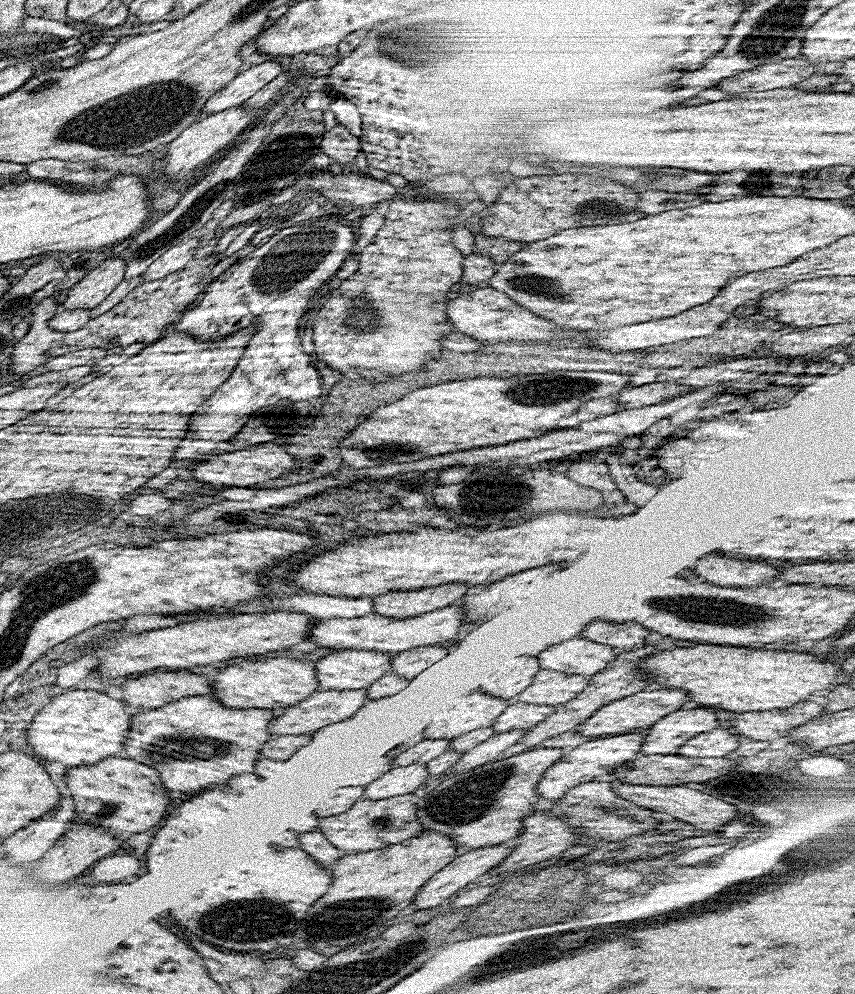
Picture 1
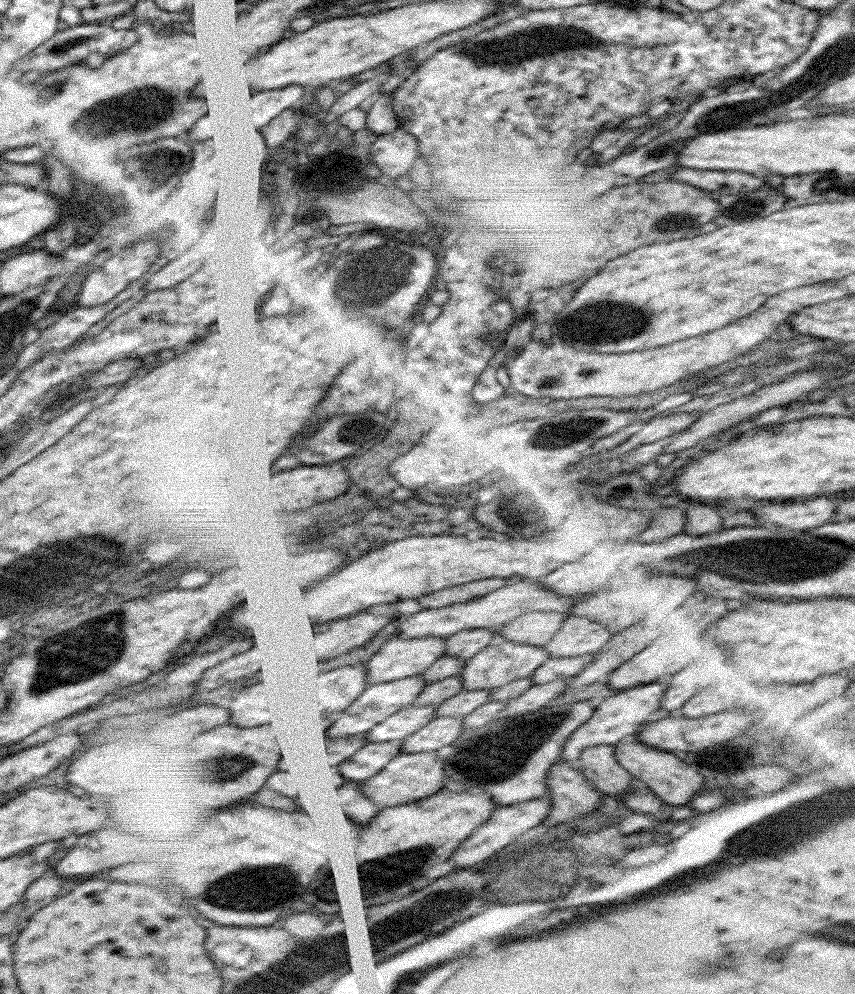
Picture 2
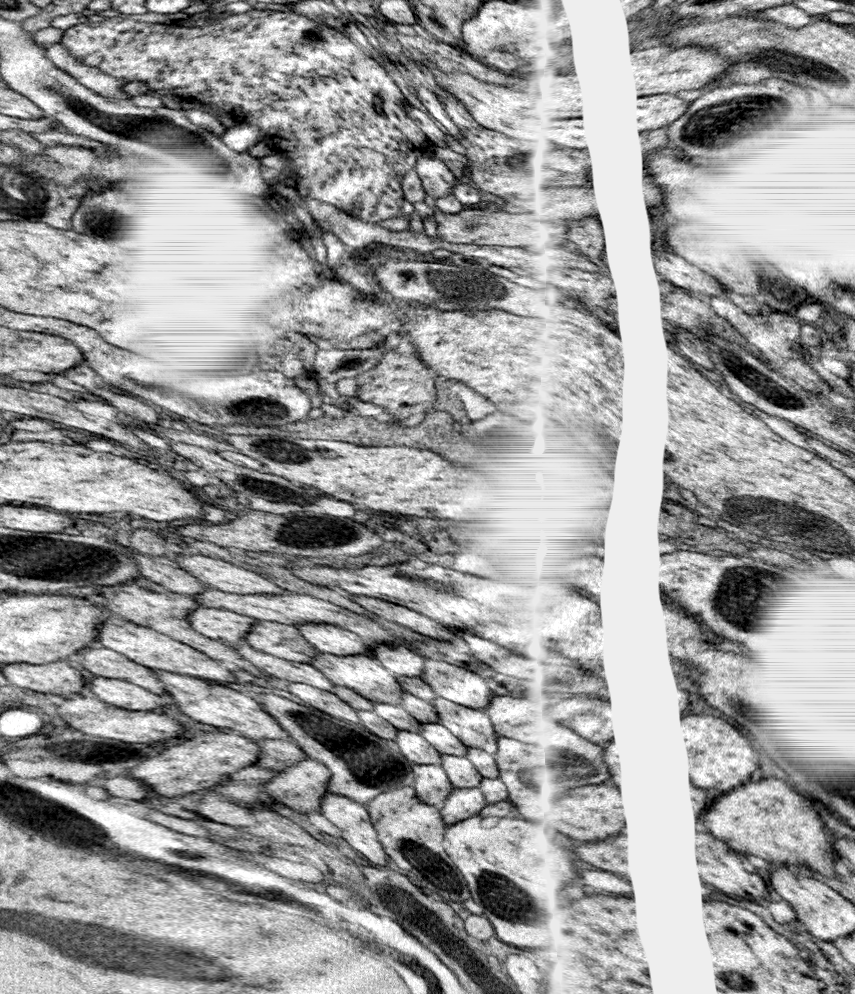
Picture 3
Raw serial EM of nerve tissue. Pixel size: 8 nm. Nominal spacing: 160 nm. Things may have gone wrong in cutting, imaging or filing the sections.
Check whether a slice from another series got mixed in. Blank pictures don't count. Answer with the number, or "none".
none

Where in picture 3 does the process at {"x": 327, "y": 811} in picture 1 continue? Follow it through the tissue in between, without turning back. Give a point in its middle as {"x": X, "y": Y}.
{"x": 462, "y": 773}

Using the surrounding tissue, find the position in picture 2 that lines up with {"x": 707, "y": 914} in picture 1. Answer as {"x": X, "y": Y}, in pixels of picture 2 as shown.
{"x": 664, "y": 901}

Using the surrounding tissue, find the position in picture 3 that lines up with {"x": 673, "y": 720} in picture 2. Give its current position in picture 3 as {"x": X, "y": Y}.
{"x": 185, "y": 718}

